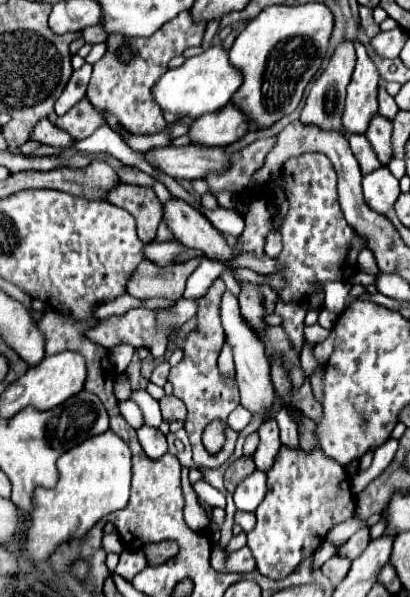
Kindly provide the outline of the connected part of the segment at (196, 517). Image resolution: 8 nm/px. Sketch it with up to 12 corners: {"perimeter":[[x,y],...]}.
{"perimeter":[[183,468],[181,482],[185,494],[185,522],[191,530],[201,532],[209,518],[197,502],[197,494]]}

